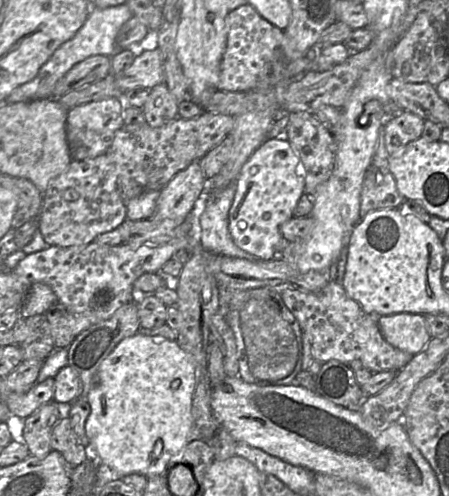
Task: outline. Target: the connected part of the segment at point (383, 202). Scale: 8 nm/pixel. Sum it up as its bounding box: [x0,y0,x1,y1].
[360,166,405,219]

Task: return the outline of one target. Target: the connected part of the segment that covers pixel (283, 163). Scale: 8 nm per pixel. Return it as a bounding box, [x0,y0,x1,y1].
[229,136,305,260]

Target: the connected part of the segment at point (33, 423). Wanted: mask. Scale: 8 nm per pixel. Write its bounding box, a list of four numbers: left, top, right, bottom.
[23,400,68,458]

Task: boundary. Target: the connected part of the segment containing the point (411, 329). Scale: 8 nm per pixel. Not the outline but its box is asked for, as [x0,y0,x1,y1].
[377,312,432,355]

